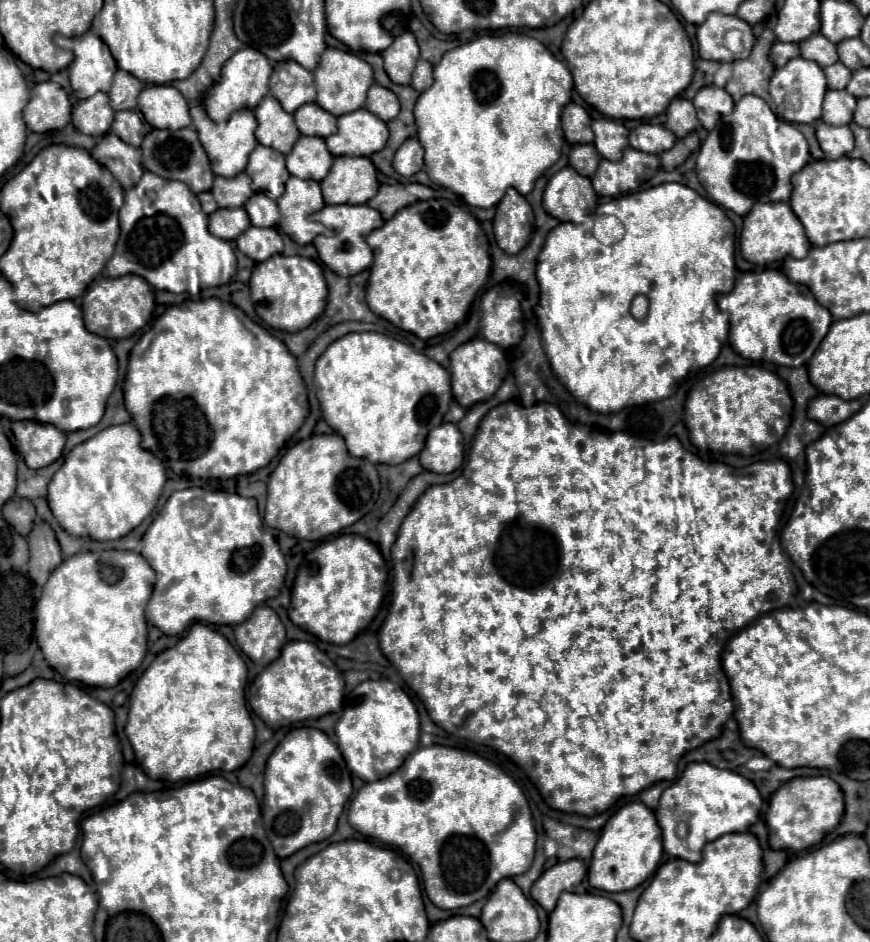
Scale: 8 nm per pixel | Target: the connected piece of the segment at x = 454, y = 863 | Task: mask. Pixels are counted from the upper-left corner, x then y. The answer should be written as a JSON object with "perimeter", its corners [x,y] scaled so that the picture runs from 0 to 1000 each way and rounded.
{"perimeter":[[[517,792],[480,794],[460,817],[446,826],[418,832],[400,856],[400,873],[421,890],[457,900],[480,917],[492,953],[508,966],[522,966],[554,955],[577,932],[602,928],[616,902],[611,864],[595,832],[575,813]]]}

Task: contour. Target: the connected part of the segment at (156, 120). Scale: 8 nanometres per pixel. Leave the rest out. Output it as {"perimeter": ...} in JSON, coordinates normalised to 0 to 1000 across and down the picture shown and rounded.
{"perimeter":[[[195,89],[168,91],[161,98],[159,117],[166,121],[168,130],[177,136],[207,138],[221,132],[216,106]]]}

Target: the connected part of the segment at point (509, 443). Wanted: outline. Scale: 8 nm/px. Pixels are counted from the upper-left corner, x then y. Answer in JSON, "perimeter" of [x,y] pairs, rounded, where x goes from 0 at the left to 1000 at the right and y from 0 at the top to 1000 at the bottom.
{"perimeter":[[[579,427],[570,433],[566,433],[556,442],[556,446],[552,448],[552,454],[547,459],[540,482],[545,482],[545,484],[538,486],[538,493],[533,495],[531,505],[526,505],[524,510],[520,510],[515,514],[494,516],[478,531],[474,544],[464,550],[460,563],[457,563],[457,571],[451,580],[452,634],[446,654],[444,654],[439,669],[437,669],[437,690],[439,690],[439,694],[455,707],[462,722],[469,724],[471,732],[478,739],[483,739],[483,743],[490,749],[499,769],[503,769],[506,773],[510,773],[513,777],[517,777],[522,781],[543,786],[547,790],[559,790],[559,792],[577,798],[579,803],[584,803],[614,830],[621,845],[625,847],[625,851],[634,860],[644,860],[644,862],[651,862],[651,864],[685,866],[685,864],[692,864],[694,860],[699,860],[713,845],[729,845],[736,839],[740,839],[740,837],[745,837],[745,834],[749,834],[759,828],[775,828],[777,817],[779,817],[777,809],[784,805],[784,800],[807,792],[814,786],[825,783],[832,766],[839,762],[839,758],[844,754],[843,747],[839,747],[839,743],[841,743],[839,726],[832,711],[830,711],[830,703],[828,703],[828,694],[830,694],[837,677],[821,677],[821,675],[828,669],[834,669],[834,671],[853,669],[855,665],[860,665],[874,652],[901,645],[906,641],[908,633],[913,631],[913,619],[906,604],[906,594],[903,594],[903,590],[901,590],[901,586],[894,577],[894,569],[892,569],[892,556],[894,556],[899,535],[906,531],[911,521],[907,495],[897,490],[897,488],[892,488],[892,490],[869,490],[869,493],[864,493],[855,499],[844,499],[844,497],[839,497],[830,490],[821,490],[821,493],[809,490],[800,482],[786,478],[784,471],[779,469],[779,465],[775,465],[775,463],[763,467],[763,469],[749,469],[749,467],[724,463],[720,459],[694,459],[694,456],[683,456],[678,452],[669,452],[669,450],[655,450],[637,429],[628,429],[628,427],[614,429],[609,433],[605,433],[595,427]]]}

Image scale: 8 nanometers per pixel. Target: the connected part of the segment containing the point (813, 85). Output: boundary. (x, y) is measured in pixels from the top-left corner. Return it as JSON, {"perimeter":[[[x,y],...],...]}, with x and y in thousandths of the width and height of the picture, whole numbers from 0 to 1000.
{"perimeter":[[[910,62],[903,70],[892,72],[885,85],[885,102],[892,110],[892,119],[903,130],[936,132],[945,123],[945,106],[949,100],[949,83],[945,72],[926,62]]]}

